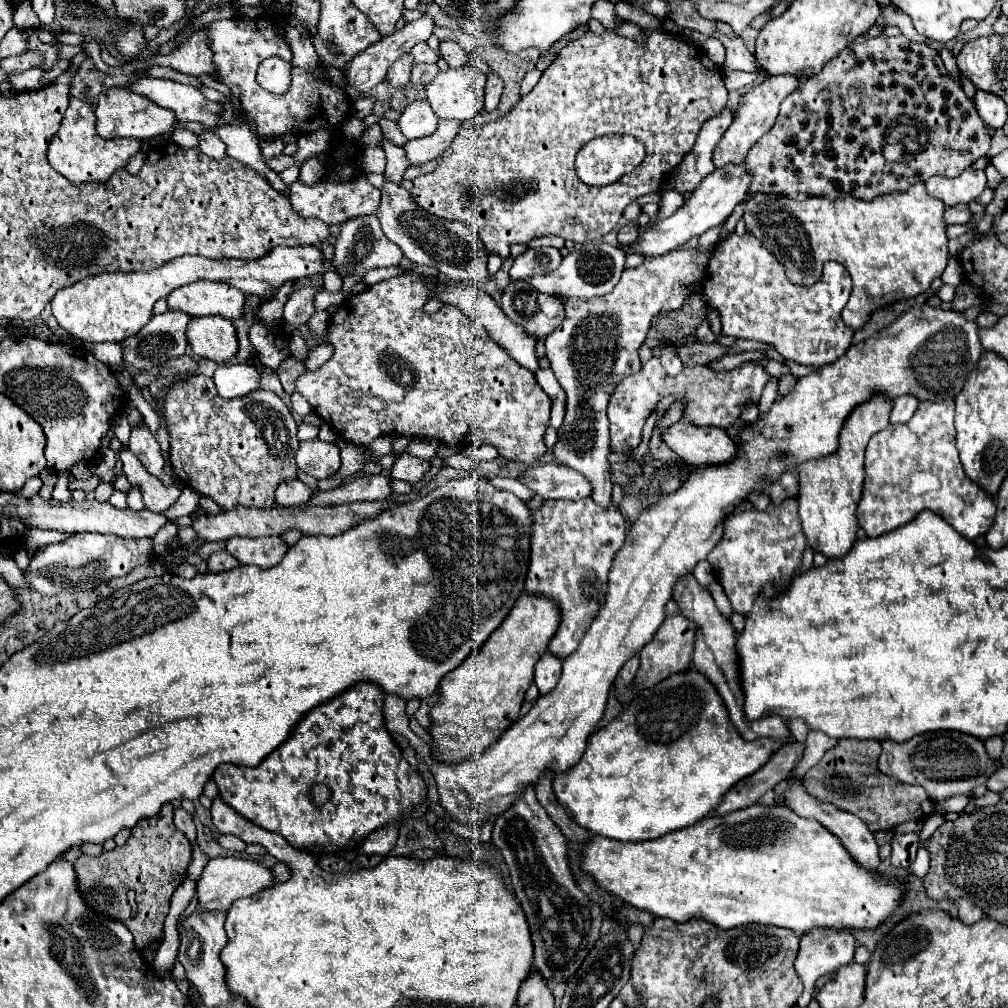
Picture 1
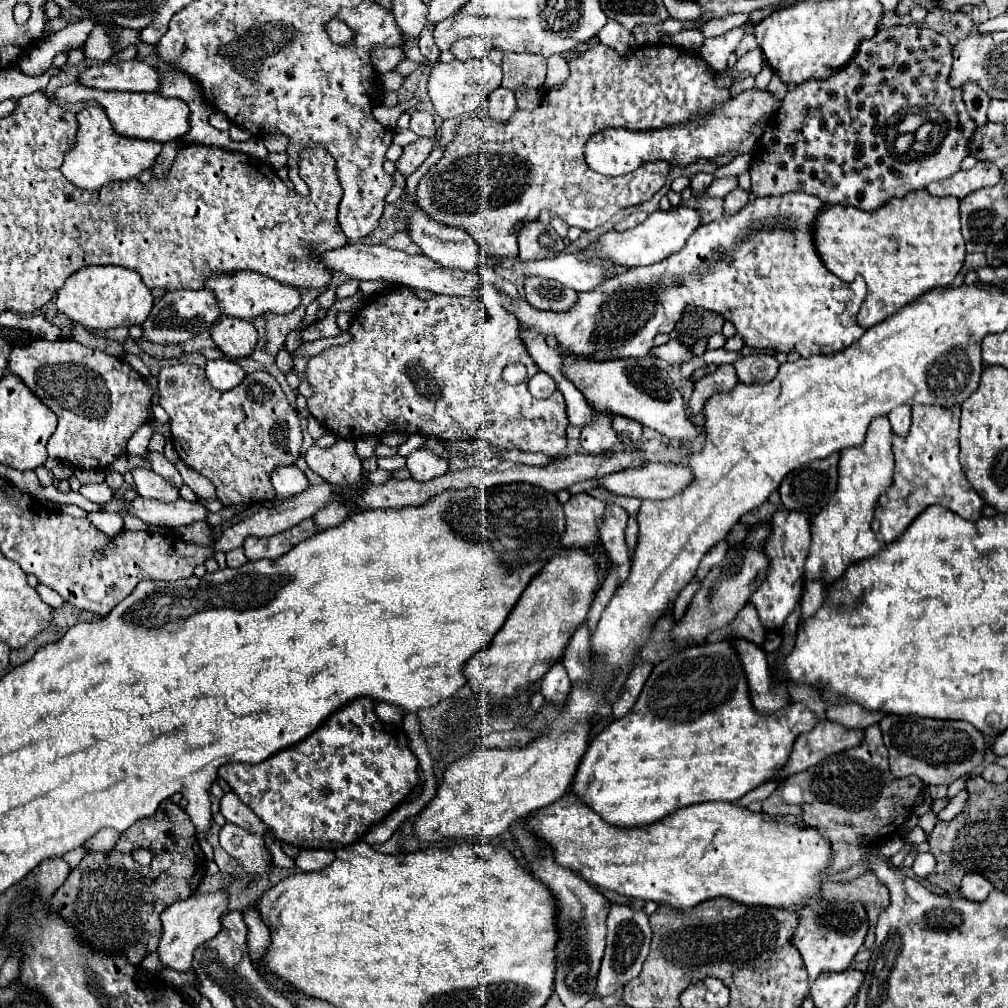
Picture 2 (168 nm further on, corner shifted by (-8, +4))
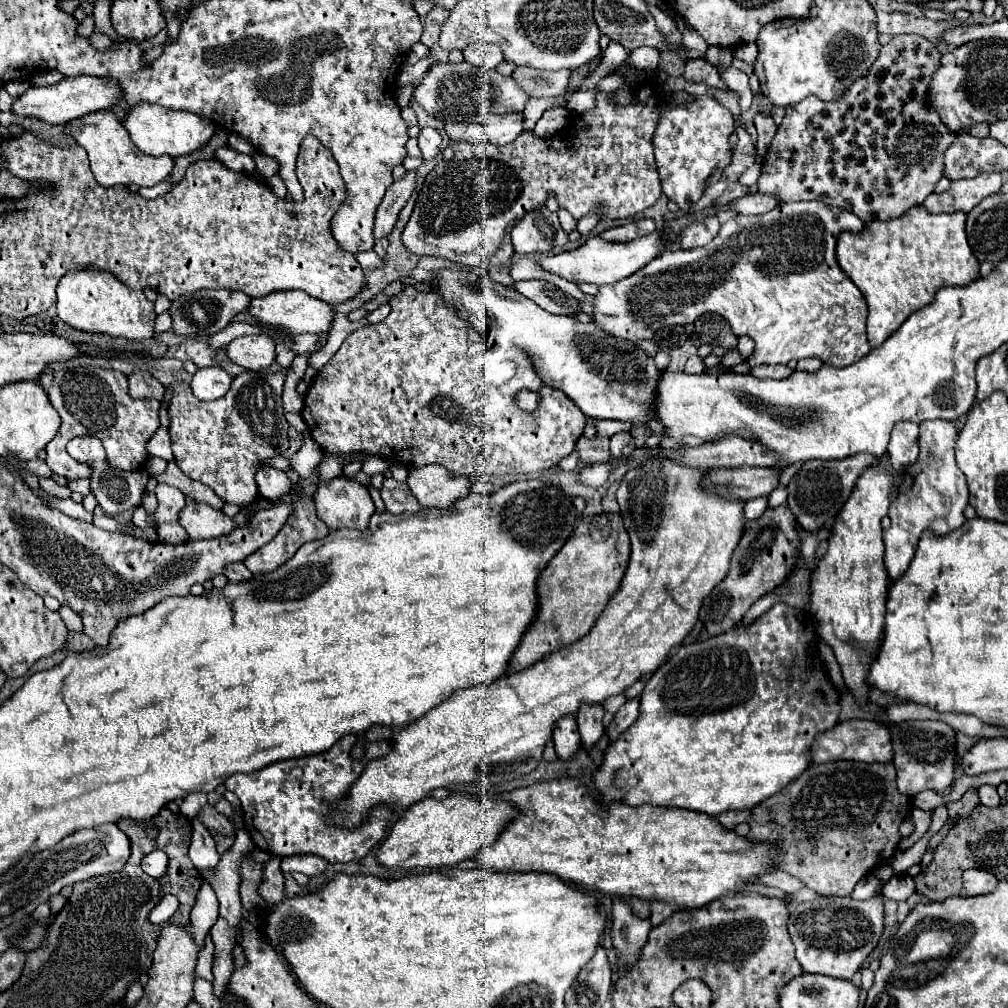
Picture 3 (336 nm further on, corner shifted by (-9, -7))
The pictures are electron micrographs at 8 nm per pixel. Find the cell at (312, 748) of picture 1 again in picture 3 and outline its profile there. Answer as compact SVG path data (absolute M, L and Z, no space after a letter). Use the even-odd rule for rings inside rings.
M348 733L324 753L278 761L256 773L236 773L224 781L224 787L234 791L242 803L244 829L250 833L258 849L278 857L310 853L320 855L330 863L348 863L366 857L380 845L380 839L388 833L388 825L394 817L388 815L384 807L372 811L372 819L368 819L364 827L356 827L356 831L336 831L336 827L324 827L324 819L320 819L326 811L326 805L322 803L324 799L336 803L340 795L348 795L352 779L356 779L372 759L380 759L380 755L392 751L392 741L368 741L368 757L352 761L350 749L356 743L358 737Z

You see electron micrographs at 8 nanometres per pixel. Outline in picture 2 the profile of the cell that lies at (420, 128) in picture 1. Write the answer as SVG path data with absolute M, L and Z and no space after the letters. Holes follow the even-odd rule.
M415 110L411 114L411 126L409 126L417 136L423 138L433 138L435 136L435 124L433 124L433 116L429 112L423 110Z

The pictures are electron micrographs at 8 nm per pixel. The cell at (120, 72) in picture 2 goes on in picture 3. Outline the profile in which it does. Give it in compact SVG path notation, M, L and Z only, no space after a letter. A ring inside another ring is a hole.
M78 75L76 79L62 79L52 87L30 87L22 97L14 101L12 111L16 115L44 119L46 123L70 123L92 111L110 109L118 103L120 103L120 87L116 87L112 79L92 79L88 75L86 77Z

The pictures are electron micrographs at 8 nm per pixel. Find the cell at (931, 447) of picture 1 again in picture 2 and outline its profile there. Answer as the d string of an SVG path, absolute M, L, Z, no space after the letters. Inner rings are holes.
M915 406L913 408L913 426L907 436L907 440L899 440L893 436L893 452L895 452L895 476L891 488L879 498L877 512L875 516L881 520L881 540L885 544L893 544L899 540L909 524L927 508L933 504L945 506L951 512L959 514L965 520L979 520L981 508L983 508L983 498L971 488L969 480L965 478L965 472L959 464L959 406L953 408L935 408L935 406Z

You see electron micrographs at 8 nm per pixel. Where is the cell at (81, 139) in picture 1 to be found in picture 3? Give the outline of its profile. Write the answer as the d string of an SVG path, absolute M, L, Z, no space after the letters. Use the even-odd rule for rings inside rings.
M108 109L106 111L96 111L96 113L90 113L90 115L84 115L80 119L70 121L68 123L68 133L76 139L76 143L80 143L86 149L94 179L104 187L132 185L132 183L136 183L138 187L152 187L172 173L174 159L168 157L168 155L164 155L164 157L144 155L130 141L126 129L116 119L116 115Z

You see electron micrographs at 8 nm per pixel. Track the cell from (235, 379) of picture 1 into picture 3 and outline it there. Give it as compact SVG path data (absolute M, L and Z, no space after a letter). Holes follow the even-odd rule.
M220 367L198 369L196 375L192 377L192 383L190 383L194 395L202 401L220 399L222 395L228 393L230 385L232 385L232 377Z

